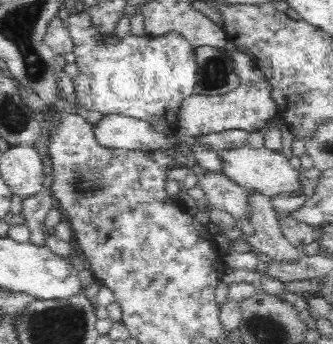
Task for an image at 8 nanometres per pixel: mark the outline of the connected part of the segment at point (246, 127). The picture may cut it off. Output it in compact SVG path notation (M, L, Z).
M235 53L232 56L235 72L241 80L239 85L228 94L190 94L181 102L177 115L176 132L186 138L200 138L208 134L242 130L244 132L260 132L263 125L279 114L276 101L272 99L271 84L262 69L256 66L248 54Z

